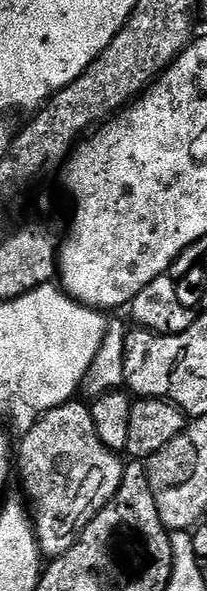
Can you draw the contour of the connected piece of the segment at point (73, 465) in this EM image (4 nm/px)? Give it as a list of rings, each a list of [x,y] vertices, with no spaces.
[[[71,401],[65,403],[40,416],[36,421],[36,425],[32,425],[32,429],[21,436],[22,452],[20,452],[19,455],[17,452],[16,455],[16,475],[17,478],[18,475],[22,478],[22,491],[26,494],[24,499],[28,504],[29,510],[32,512],[34,532],[38,535],[38,547],[42,550],[43,556],[46,557],[57,557],[64,554],[68,549],[72,549],[74,541],[80,537],[80,533],[86,526],[93,521],[96,517],[96,513],[100,513],[102,506],[113,497],[122,480],[122,468],[124,463],[123,460],[118,460],[121,459],[119,452],[109,451],[104,445],[104,441],[100,441],[100,437],[96,433],[96,425],[92,421],[92,413],[90,412],[89,406],[87,406],[85,402],[83,404],[78,402],[79,401]]]

